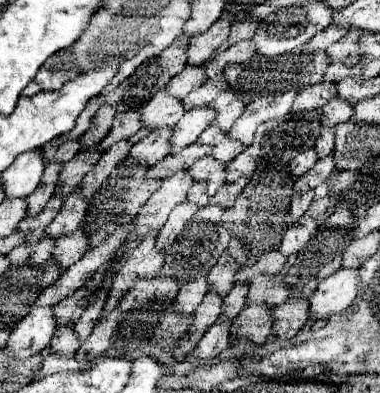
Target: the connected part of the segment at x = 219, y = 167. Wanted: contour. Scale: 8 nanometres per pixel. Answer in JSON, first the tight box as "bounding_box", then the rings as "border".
{"bounding_box":[188,156,226,196],"border":[[[204,156],[196,160],[188,170],[194,180],[208,180],[208,196],[216,194],[220,184],[226,182],[226,164],[214,160],[212,156]]]}

